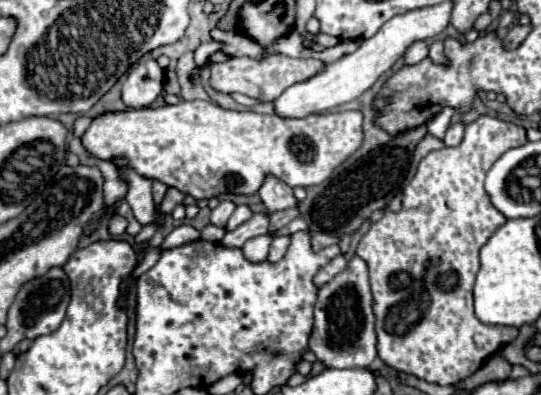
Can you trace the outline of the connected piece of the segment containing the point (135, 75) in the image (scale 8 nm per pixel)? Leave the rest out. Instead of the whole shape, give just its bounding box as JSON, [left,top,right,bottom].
[122,60,164,108]

